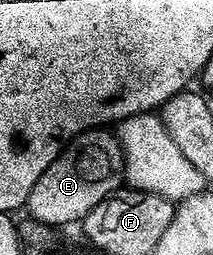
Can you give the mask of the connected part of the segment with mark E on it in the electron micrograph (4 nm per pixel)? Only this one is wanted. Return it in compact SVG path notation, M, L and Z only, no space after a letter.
M107 128L84 130L67 143L59 158L41 172L41 180L33 184L25 207L30 217L54 228L78 223L101 200L124 185L123 149L118 137L109 131Z

